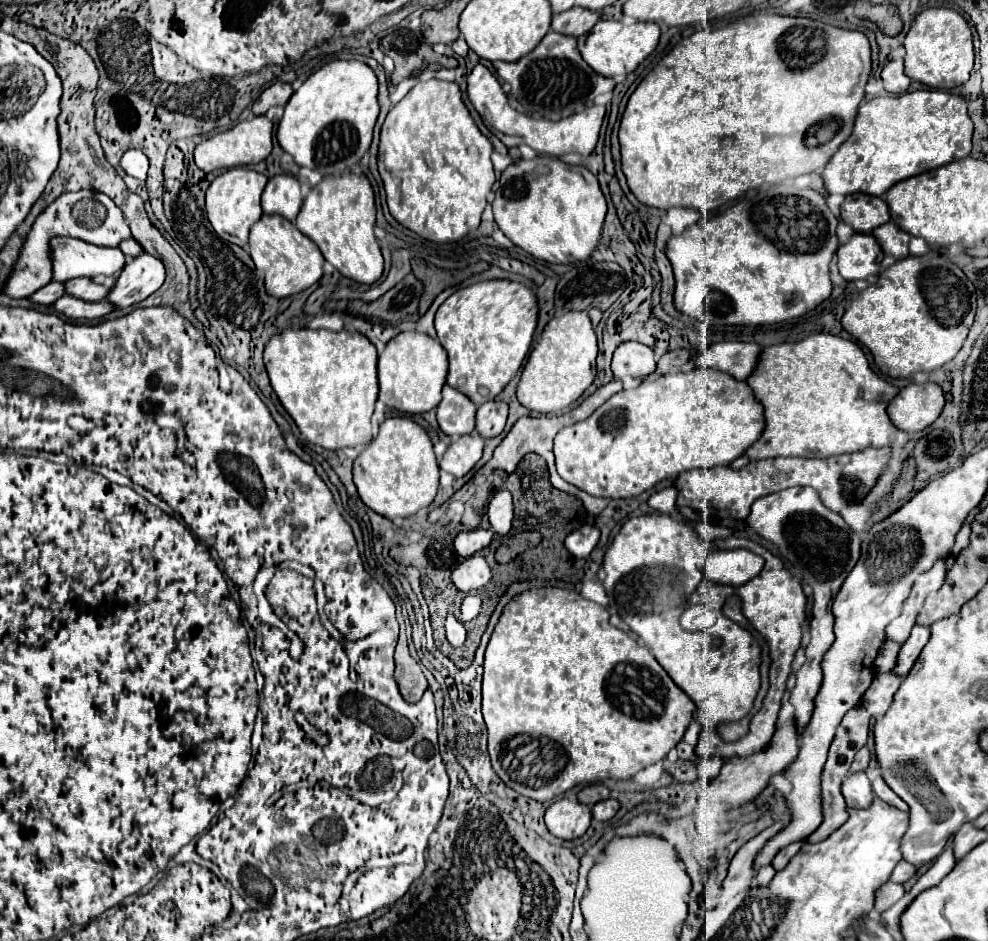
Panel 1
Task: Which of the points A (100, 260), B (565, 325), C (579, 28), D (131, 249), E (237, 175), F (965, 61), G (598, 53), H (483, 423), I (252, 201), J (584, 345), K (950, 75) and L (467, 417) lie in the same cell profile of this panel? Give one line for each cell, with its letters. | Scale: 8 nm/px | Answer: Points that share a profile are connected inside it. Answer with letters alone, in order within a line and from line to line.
A
B J
C
D
E I
F K
G
H
L

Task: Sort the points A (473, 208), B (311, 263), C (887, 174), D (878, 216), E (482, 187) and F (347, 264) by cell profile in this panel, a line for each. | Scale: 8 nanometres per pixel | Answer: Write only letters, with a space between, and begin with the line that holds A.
A E
B
C
D
F

